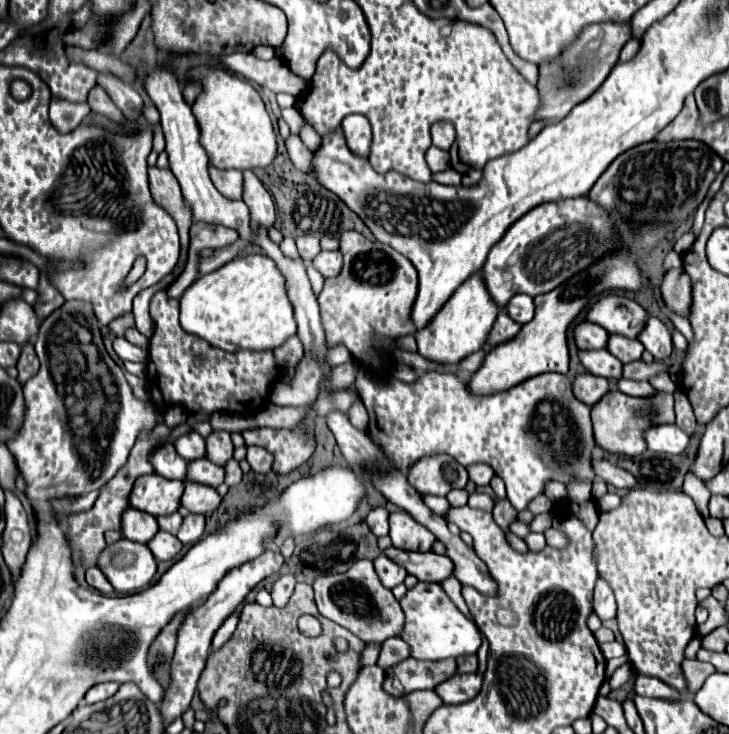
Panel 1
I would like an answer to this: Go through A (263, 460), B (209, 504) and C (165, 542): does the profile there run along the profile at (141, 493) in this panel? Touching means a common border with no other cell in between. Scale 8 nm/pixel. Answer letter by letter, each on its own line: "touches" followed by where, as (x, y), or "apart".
A: apart
B: touches (182, 493)
C: apart

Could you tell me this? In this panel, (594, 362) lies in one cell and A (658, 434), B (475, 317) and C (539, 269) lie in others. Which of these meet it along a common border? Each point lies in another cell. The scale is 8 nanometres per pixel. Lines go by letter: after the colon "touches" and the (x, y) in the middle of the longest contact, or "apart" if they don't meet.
A: apart
B: apart
C: apart

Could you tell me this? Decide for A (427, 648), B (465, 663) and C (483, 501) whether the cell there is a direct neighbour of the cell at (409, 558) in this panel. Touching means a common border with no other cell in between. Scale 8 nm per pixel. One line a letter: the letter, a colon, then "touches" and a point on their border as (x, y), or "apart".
A: touches (429, 582)
B: apart
C: apart

